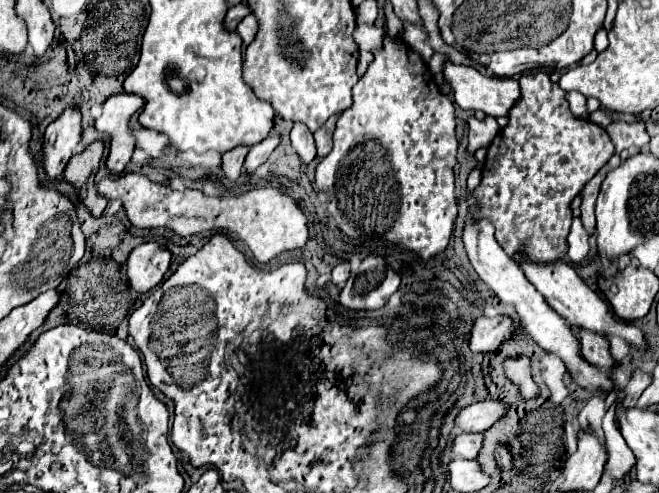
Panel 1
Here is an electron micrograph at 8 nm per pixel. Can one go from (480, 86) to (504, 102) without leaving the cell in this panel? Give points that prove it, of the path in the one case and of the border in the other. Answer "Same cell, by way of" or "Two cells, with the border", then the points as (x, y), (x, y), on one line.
Same cell, by way of (502, 88)

